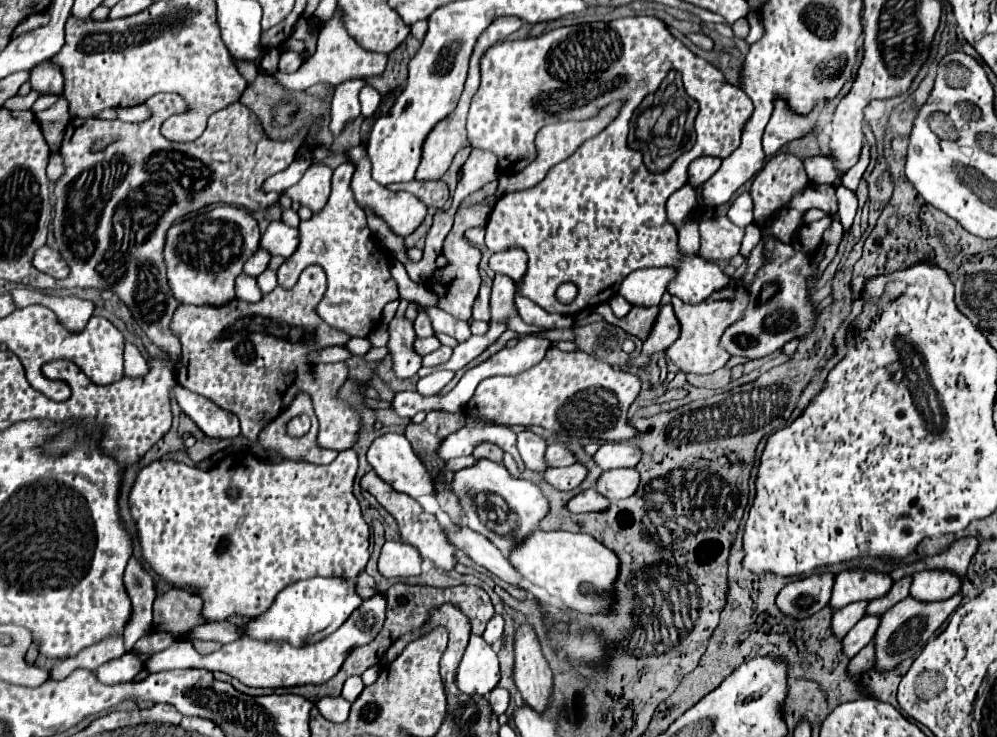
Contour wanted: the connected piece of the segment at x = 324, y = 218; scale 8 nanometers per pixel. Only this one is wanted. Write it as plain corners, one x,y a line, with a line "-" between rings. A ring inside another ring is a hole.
349,161
334,170
332,194
320,212
316,212
310,220
300,222
300,246
280,266
278,284
282,288
290,288
296,284
304,268
312,264
322,266
322,270
328,272
328,288
318,304
318,316
346,334
368,336
378,326
382,308
388,302
398,300
400,294
390,274
392,258
382,250
380,242
374,240
374,234
366,224
366,214
354,200
350,188
354,171
355,166

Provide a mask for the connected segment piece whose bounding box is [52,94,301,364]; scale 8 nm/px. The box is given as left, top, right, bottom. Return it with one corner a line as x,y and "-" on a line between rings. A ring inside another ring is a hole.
156,94
146,102
152,110
152,118
140,124
128,124
120,120
100,120
100,118
72,118
60,154
64,158
66,174
54,184
56,206
52,232
60,246
62,256
70,266
70,276
58,282
70,282
70,288
98,288
116,292
126,306
132,310
136,322
148,334
148,338
160,346
166,354
170,354
172,362
180,362
180,342
170,332
170,320
180,306
174,294
170,292
166,278
166,262
164,262
164,242
168,228
184,218
190,212
198,212
210,204
238,204
250,210
264,210
278,202
276,192
264,192
262,184
276,172
286,170
296,158
301,145
301,138
291,142
274,142
264,132
254,136
256,128
260,130
260,122
256,116
240,102
234,102
208,118
208,126
200,138
194,142
174,144
160,134
162,122
172,114
186,112
186,102
180,94
-
116,134
118,142
110,144
106,150
98,154
90,154
90,146
98,136

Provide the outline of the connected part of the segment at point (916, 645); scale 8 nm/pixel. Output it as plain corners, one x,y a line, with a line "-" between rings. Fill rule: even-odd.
954,594
952,598
948,598
944,602
920,602
920,600
914,600
912,596
908,596
902,602
898,602
896,606
892,606
882,616
880,628
874,636
874,642
878,646
876,668
878,670
892,670
902,660
918,654
922,650
922,644
928,642
928,638
944,624
944,620
960,606
960,602
962,602
962,594

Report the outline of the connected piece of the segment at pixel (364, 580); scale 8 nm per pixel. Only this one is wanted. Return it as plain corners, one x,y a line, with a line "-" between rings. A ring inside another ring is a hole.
362,572
362,574
358,574
358,578
356,578
356,590
358,590
358,594
366,600
366,598
372,598
372,596
376,596
380,590
376,588
376,582
374,582
374,578
370,578
366,572

